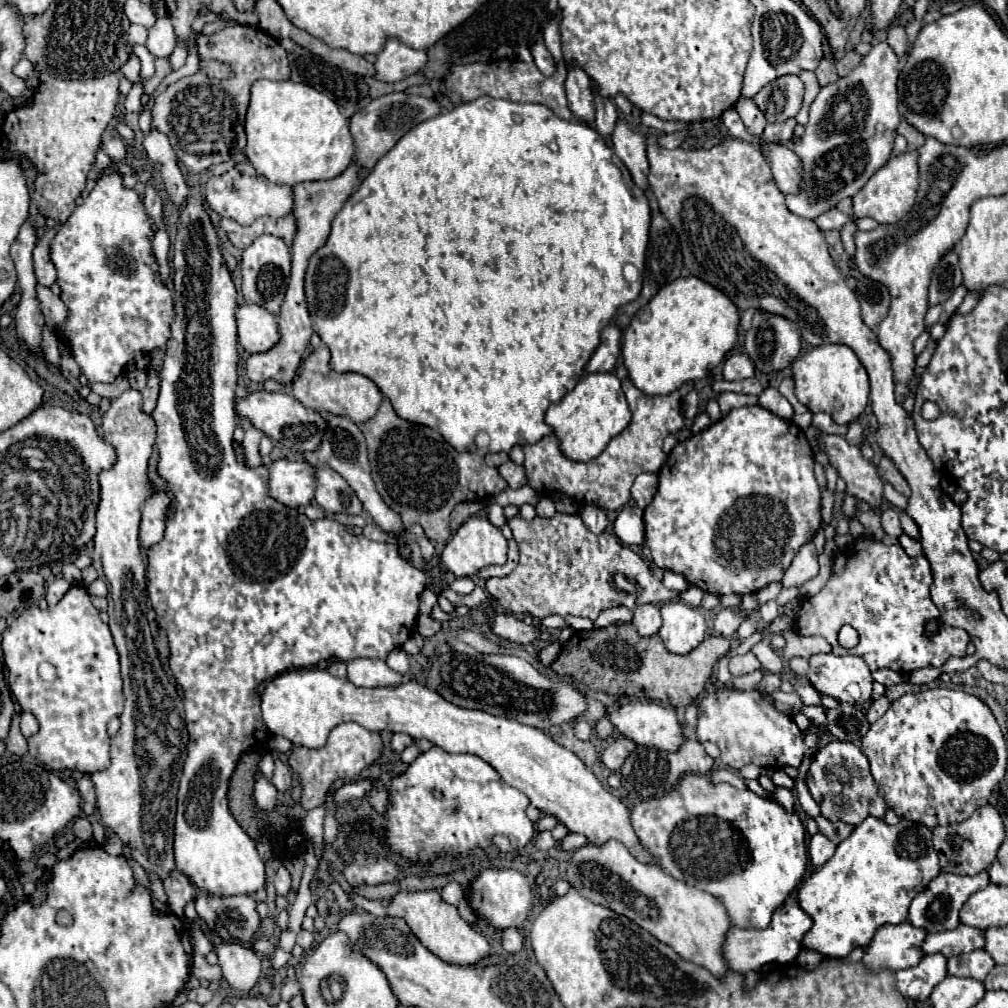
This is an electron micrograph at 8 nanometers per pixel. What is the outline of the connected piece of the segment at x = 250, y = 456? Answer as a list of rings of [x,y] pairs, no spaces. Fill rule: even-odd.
[[[241,421],[241,425],[245,427],[245,439],[243,439],[243,449],[245,449],[245,459],[249,467],[257,467],[261,465],[261,455],[259,455],[259,441],[263,437],[261,431],[253,429],[247,421]]]

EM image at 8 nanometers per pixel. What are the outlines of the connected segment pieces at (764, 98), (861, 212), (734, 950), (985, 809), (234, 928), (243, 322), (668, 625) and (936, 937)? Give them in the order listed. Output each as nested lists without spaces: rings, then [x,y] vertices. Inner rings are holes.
[[[785,75],[765,85],[753,101],[763,111],[769,123],[785,123],[789,117],[797,117],[805,95],[805,85],[795,75]]]
[[[903,153],[897,157],[891,157],[885,167],[881,167],[867,185],[853,197],[853,219],[871,217],[877,223],[899,223],[915,205],[917,199],[917,187],[919,187],[919,173],[917,173],[917,155],[915,153]]]
[[[783,903],[773,913],[773,921],[767,929],[739,929],[731,927],[725,937],[723,955],[727,959],[727,965],[731,971],[747,973],[757,971],[765,963],[791,963],[801,951],[801,941],[805,933],[811,929],[813,921],[811,917],[799,907],[799,905],[787,905]]]
[[[991,805],[979,807],[967,821],[953,823],[947,827],[933,829],[933,847],[941,861],[941,871],[945,873],[959,873],[959,875],[975,875],[991,865],[997,855],[999,845],[1005,839],[1003,819],[999,817],[997,809]]]
[[[201,891],[195,899],[195,909],[209,929],[213,929],[223,941],[239,941],[243,945],[251,945],[261,923],[255,905],[257,901],[249,895],[217,897]]]
[[[255,303],[239,305],[235,311],[237,329],[239,329],[239,343],[249,353],[263,353],[269,351],[277,341],[277,317]]]
[[[669,601],[661,605],[661,617],[663,625],[659,629],[659,637],[671,653],[689,653],[703,641],[707,623],[697,607],[683,601]]]
[[[959,923],[955,929],[929,933],[923,943],[923,953],[925,955],[941,953],[945,957],[953,957],[953,955],[971,953],[975,949],[981,949],[983,945],[985,945],[985,935],[981,929]]]

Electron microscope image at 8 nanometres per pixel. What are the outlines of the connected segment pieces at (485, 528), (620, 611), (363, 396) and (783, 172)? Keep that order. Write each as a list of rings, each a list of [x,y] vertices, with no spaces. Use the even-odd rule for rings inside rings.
[[[475,515],[467,519],[455,535],[447,541],[447,547],[441,555],[441,565],[449,569],[455,577],[473,577],[481,567],[505,565],[507,563],[507,539],[501,529],[497,529],[485,515]]]
[[[611,607],[611,609],[605,609],[593,621],[593,625],[595,625],[595,629],[605,629],[605,627],[611,627],[617,623],[631,623],[631,617],[633,617],[633,613],[627,607]]]
[[[327,347],[315,349],[309,357],[319,357],[319,359],[307,361],[303,365],[303,377],[295,377],[287,391],[291,397],[299,399],[303,405],[307,405],[311,409],[327,411],[333,415],[345,415],[357,425],[365,423],[367,419],[371,419],[377,413],[383,395],[371,379],[367,379],[359,373],[343,373],[343,375],[333,373],[329,367],[329,349]],[[331,375],[335,375],[335,377],[331,377]]]
[[[769,143],[767,151],[771,155],[771,169],[773,169],[773,179],[783,195],[795,193],[799,189],[799,183],[803,181],[803,163],[795,153],[779,143]]]

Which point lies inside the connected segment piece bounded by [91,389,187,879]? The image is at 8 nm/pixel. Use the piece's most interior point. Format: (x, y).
(136, 794)

